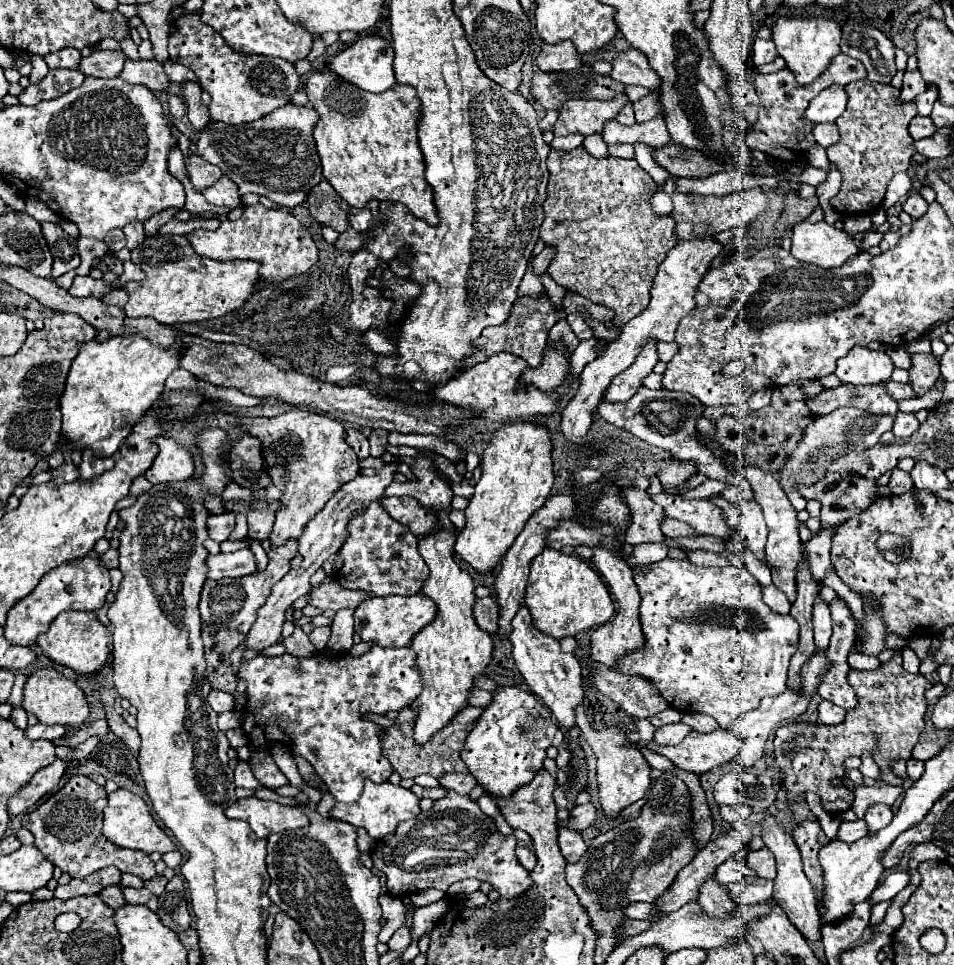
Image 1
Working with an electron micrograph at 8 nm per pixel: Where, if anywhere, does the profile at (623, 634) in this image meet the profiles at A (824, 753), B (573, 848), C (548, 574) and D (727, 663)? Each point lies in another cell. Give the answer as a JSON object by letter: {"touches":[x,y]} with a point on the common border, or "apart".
{"A":"apart","B":"apart","C":{"touches":[609,593]},"D":{"touches":[639,619]}}

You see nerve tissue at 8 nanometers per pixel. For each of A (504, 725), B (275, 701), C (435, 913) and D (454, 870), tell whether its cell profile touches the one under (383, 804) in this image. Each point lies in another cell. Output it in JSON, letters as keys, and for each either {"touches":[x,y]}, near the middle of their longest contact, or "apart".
{"A":"apart","B":{"touches":[362,790]},"C":"apart","D":{"touches":[398,825]}}

